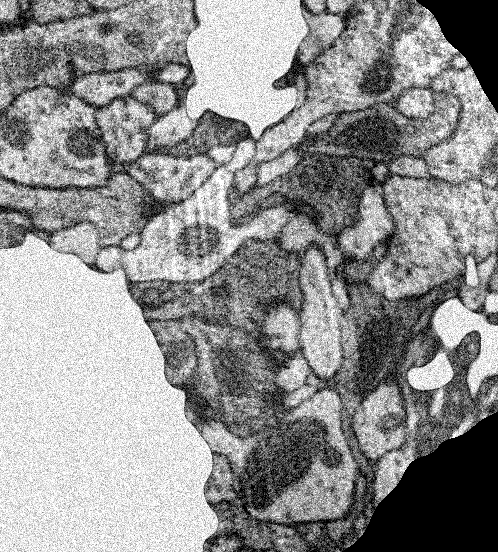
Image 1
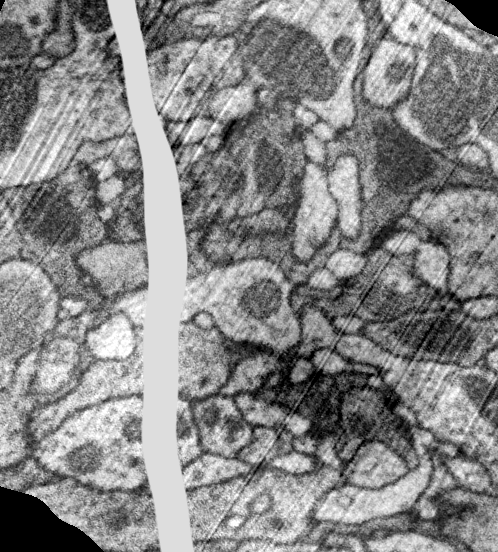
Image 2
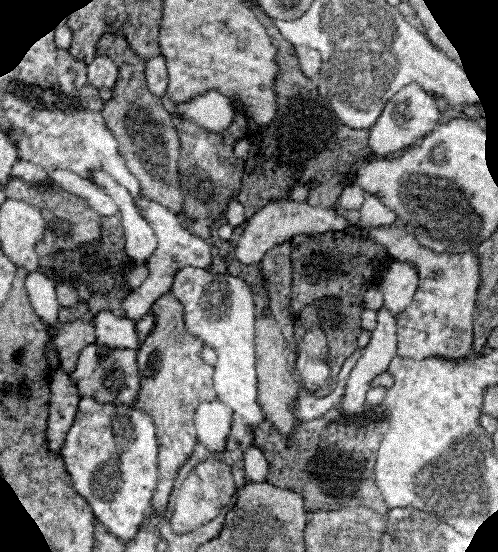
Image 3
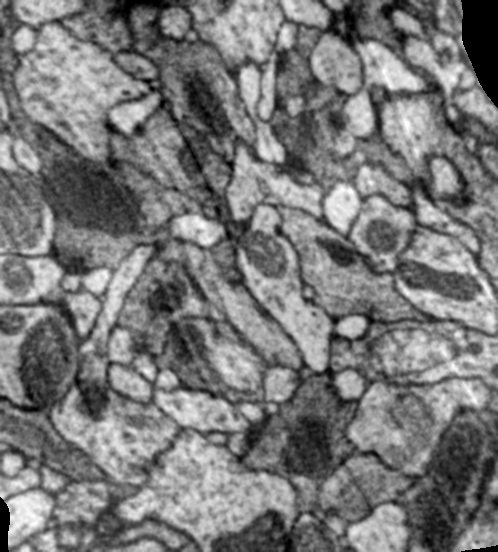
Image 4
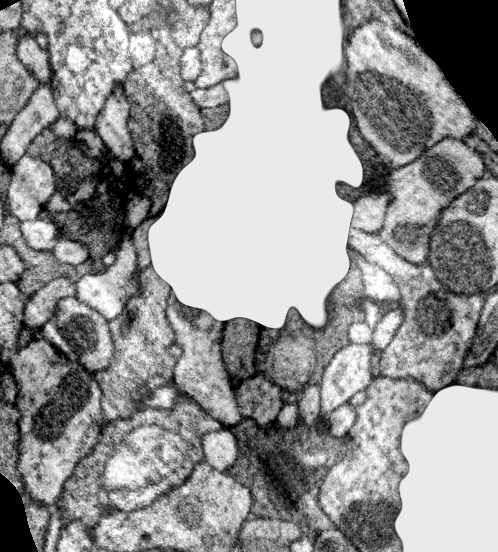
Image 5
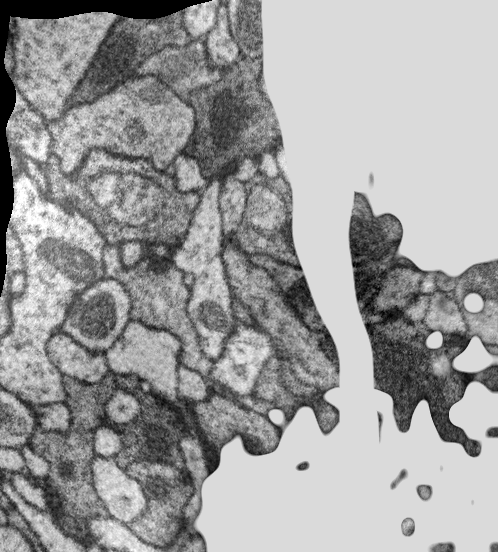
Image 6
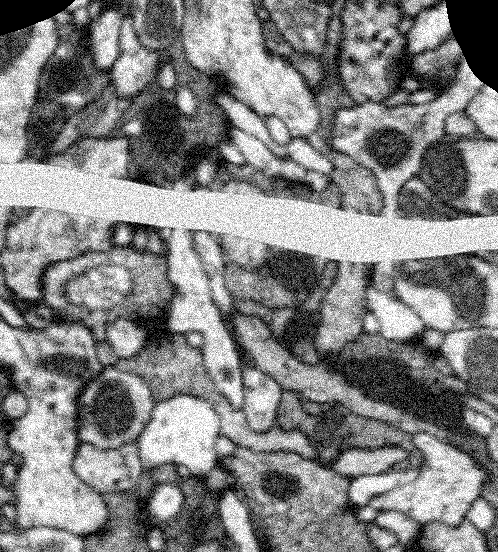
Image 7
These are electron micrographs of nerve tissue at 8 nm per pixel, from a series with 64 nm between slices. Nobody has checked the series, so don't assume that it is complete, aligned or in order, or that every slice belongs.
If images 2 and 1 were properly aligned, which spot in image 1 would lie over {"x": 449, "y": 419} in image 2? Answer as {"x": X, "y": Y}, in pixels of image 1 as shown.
{"x": 341, "y": 54}

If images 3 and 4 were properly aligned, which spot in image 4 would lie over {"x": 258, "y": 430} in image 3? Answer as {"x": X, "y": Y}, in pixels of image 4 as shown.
{"x": 327, "y": 367}

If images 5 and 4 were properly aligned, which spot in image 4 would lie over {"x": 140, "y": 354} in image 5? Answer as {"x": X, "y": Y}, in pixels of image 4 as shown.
{"x": 339, "y": 280}

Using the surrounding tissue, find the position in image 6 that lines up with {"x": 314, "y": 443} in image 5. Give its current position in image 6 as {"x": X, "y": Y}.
{"x": 263, "y": 133}

